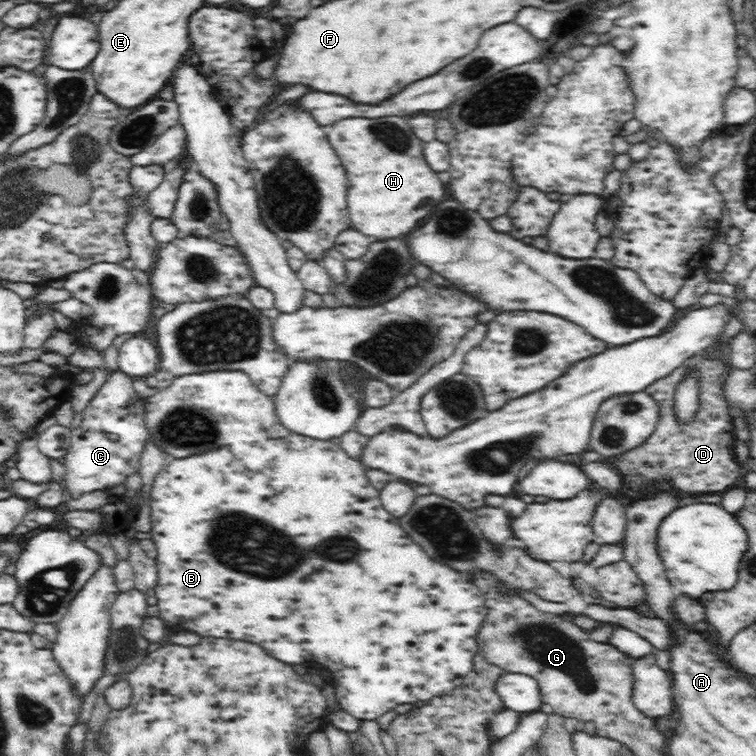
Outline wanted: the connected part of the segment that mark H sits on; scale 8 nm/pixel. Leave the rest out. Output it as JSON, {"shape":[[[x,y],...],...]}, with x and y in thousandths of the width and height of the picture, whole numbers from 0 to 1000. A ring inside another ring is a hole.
{"shape":[[[513,153],[500,159],[450,159],[434,167],[434,185],[458,222],[463,243],[458,262],[460,280],[466,299],[479,310],[500,317],[536,316],[540,307],[545,307],[556,291],[571,283],[582,265],[587,265],[585,238],[566,220],[566,214],[561,214],[561,188],[545,177],[545,169],[534,153]],[[526,196],[537,198],[529,201]]]}

